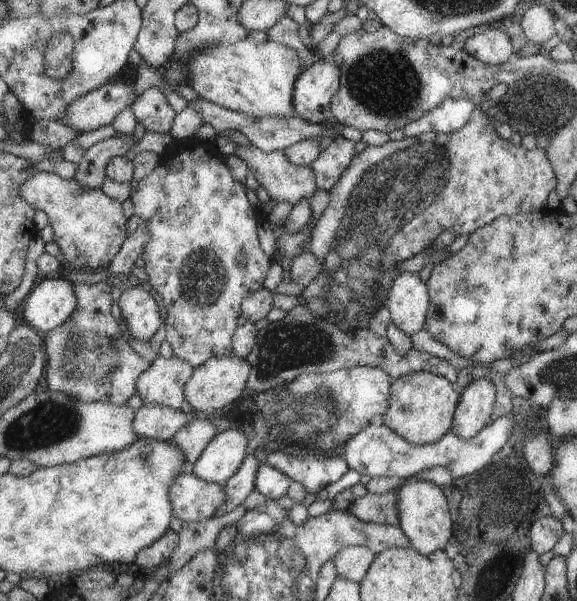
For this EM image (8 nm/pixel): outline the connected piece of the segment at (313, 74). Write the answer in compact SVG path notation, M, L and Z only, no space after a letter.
M320 57L308 68L303 68L299 78L295 80L295 114L312 123L324 123L331 115L331 101L340 84L339 64L332 62L332 57Z

